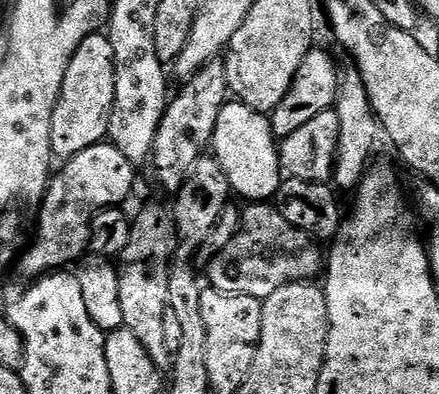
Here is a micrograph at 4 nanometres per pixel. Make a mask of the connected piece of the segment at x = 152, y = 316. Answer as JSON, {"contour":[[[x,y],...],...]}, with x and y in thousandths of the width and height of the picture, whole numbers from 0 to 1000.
{"contour":[[[339,520],[314,551],[301,553],[298,607],[289,607],[289,627],[271,655],[271,761],[280,777],[280,827],[335,881],[335,896],[369,942],[392,939],[396,898],[380,881],[380,850],[371,822],[376,794],[385,784],[380,759],[380,708],[385,680],[394,665],[394,629],[403,624],[403,569],[394,563],[394,543],[367,520]]]}

